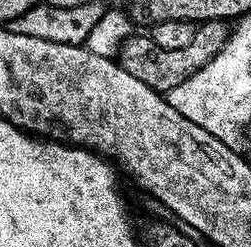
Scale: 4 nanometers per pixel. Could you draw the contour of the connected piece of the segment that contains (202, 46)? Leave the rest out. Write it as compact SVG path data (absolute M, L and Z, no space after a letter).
M223 20L203 21L197 27L194 39L179 50L162 50L162 46L158 46L158 42L154 42L151 35L133 34L121 46L118 62L122 66L122 70L127 70L129 74L134 74L134 78L146 82L146 86L150 86L161 94L167 94L170 90L174 90L174 86L186 82L186 78L198 74L198 70L202 70L202 66L206 66L216 54L224 49L229 31L229 25Z

